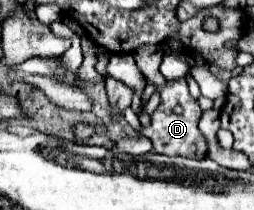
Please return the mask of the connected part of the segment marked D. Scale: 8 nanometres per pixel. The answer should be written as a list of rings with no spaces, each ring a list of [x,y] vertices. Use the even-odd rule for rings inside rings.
[[[186,78],[170,80],[160,88],[160,106],[152,116],[150,128],[142,128],[142,134],[152,140],[154,152],[168,156],[188,156],[188,158],[204,158],[206,156],[206,140],[198,130],[198,120],[202,116],[200,106],[192,100],[188,92]]]

